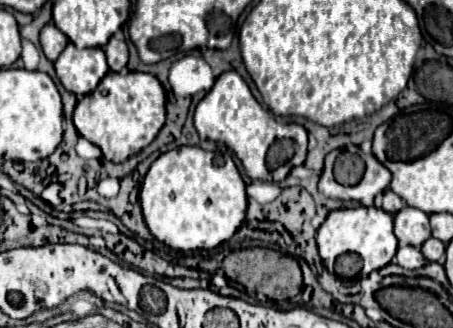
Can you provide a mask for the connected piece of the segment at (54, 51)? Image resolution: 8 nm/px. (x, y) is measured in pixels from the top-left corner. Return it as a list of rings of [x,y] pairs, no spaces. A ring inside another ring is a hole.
[[[50,22],[50,24],[46,24],[46,26],[42,28],[42,32],[40,32],[40,44],[42,44],[42,50],[44,50],[46,58],[48,58],[50,62],[54,62],[54,60],[60,56],[60,52],[66,48],[68,38],[66,38],[66,34],[62,34],[62,32]]]

